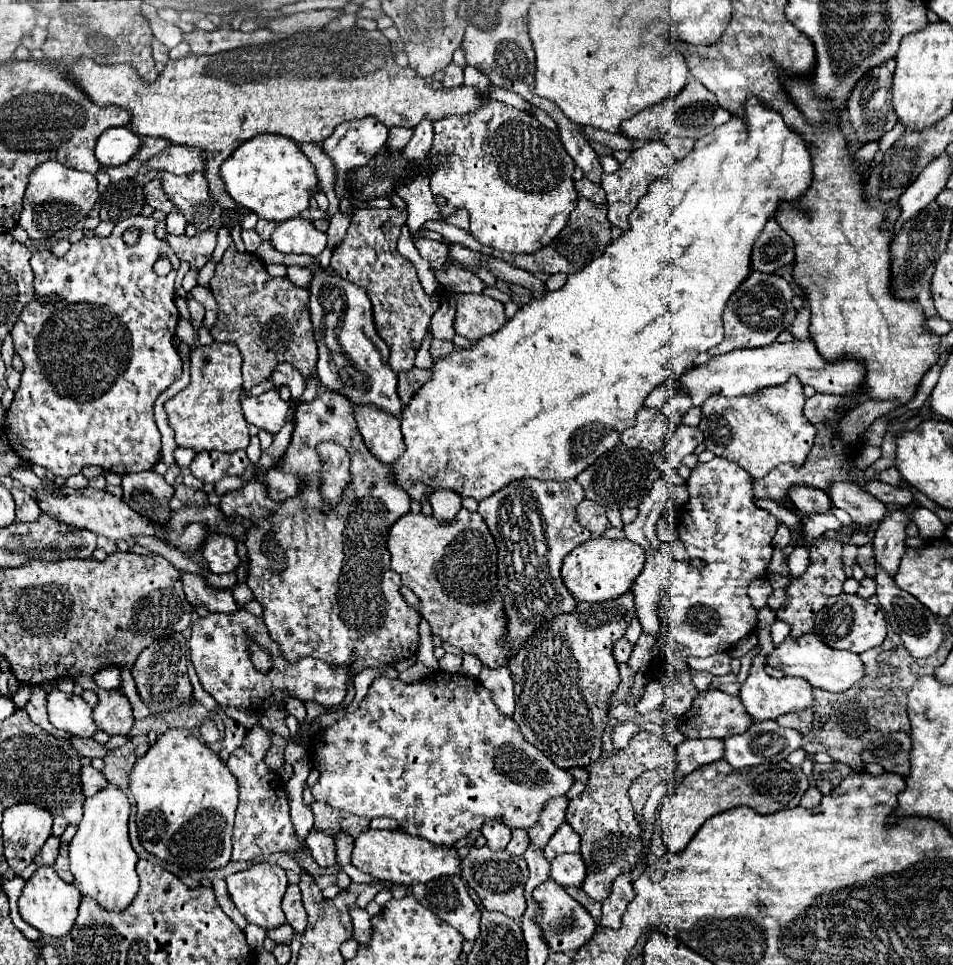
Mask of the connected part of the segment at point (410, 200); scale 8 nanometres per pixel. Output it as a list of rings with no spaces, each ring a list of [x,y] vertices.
[[[426,177],[412,179],[408,185],[398,187],[398,195],[408,203],[408,221],[406,223],[408,223],[410,231],[414,231],[414,229],[420,231],[422,223],[426,223],[430,219],[444,221]]]

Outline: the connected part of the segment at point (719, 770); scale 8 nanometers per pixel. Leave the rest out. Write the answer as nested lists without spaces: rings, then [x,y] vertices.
[[[724,759],[700,767],[680,781],[680,785],[668,793],[658,807],[658,823],[660,837],[670,851],[682,851],[696,831],[702,827],[706,819],[718,815],[720,811],[734,809],[740,805],[748,805],[754,811],[768,815],[782,809],[792,809],[800,805],[800,797],[808,789],[808,779],[800,767],[790,765],[788,761],[780,761],[778,765],[756,765],[750,771],[734,769]]]

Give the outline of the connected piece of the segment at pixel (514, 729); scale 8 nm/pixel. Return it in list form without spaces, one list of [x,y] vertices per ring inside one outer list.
[[[444,671],[430,673],[426,679],[420,679],[420,681],[414,681],[414,683],[404,683],[400,679],[390,679],[390,677],[376,677],[370,683],[368,695],[358,703],[356,711],[346,713],[336,723],[332,723],[330,727],[326,727],[324,731],[318,733],[318,737],[312,743],[312,763],[320,771],[320,779],[312,787],[312,795],[314,795],[316,801],[328,803],[336,809],[350,811],[350,813],[366,817],[366,819],[392,817],[392,819],[398,821],[398,825],[406,833],[424,837],[430,843],[444,845],[444,847],[452,847],[458,839],[466,837],[472,829],[480,829],[484,821],[494,819],[494,817],[502,817],[508,827],[530,829],[538,821],[538,815],[540,815],[544,803],[554,799],[554,797],[566,795],[566,791],[574,785],[574,777],[566,769],[556,767],[554,763],[550,763],[550,759],[542,751],[538,751],[536,747],[526,743],[518,725],[510,717],[506,717],[498,711],[498,707],[494,705],[492,697],[490,697],[490,691],[480,681],[462,677],[458,673],[444,673]]]

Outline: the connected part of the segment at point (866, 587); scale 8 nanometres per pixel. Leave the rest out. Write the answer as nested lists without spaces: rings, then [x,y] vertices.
[[[864,577],[864,579],[860,581],[858,595],[860,595],[860,597],[864,597],[864,599],[870,599],[874,593],[876,593],[876,581],[874,581],[874,579],[870,579],[870,577]]]

